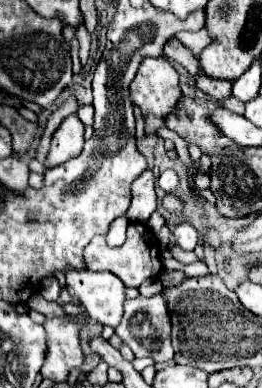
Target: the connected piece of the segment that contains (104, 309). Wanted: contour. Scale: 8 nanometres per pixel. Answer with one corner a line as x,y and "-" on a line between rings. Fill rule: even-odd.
70,271
66,273
66,291
86,309
92,321
116,327
122,319
124,285
114,273

